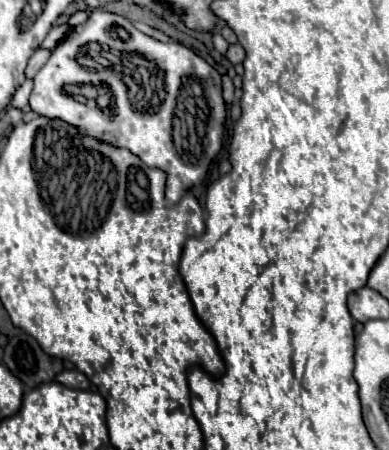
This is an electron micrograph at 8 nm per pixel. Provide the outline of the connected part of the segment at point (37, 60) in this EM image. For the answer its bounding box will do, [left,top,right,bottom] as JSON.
[26,49,50,77]

